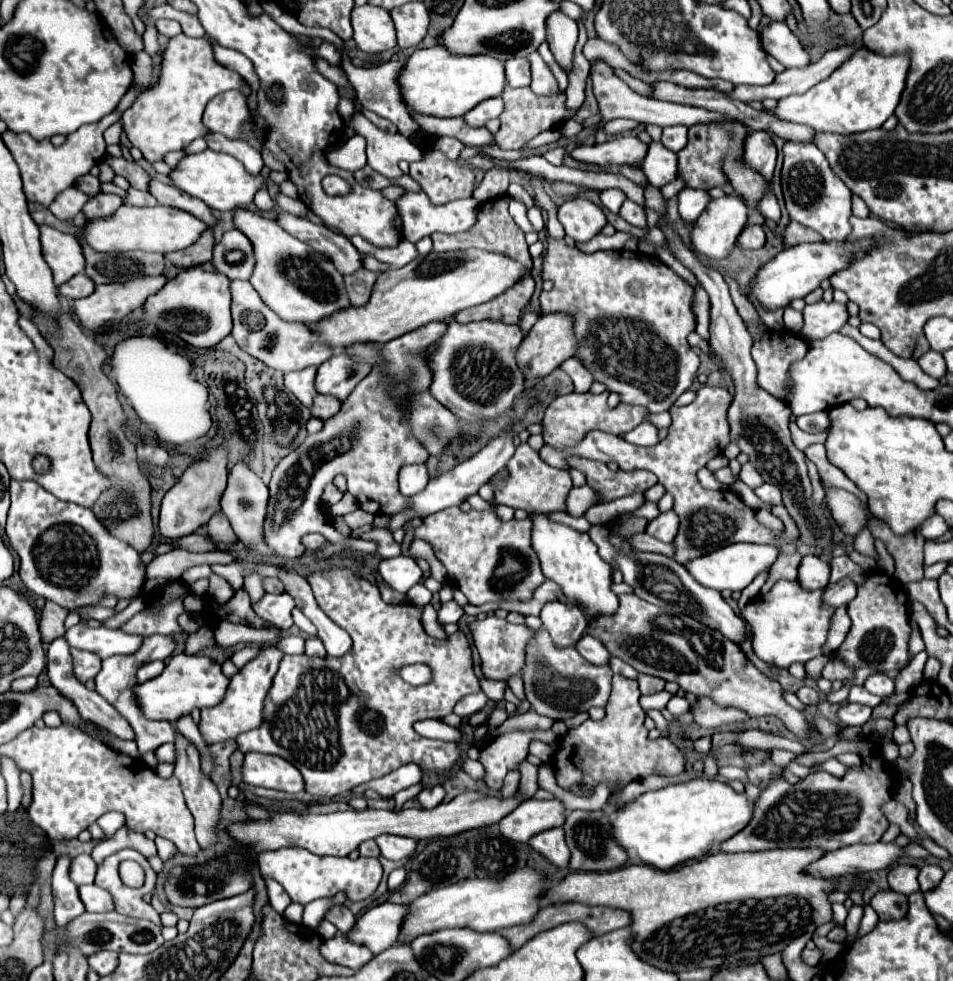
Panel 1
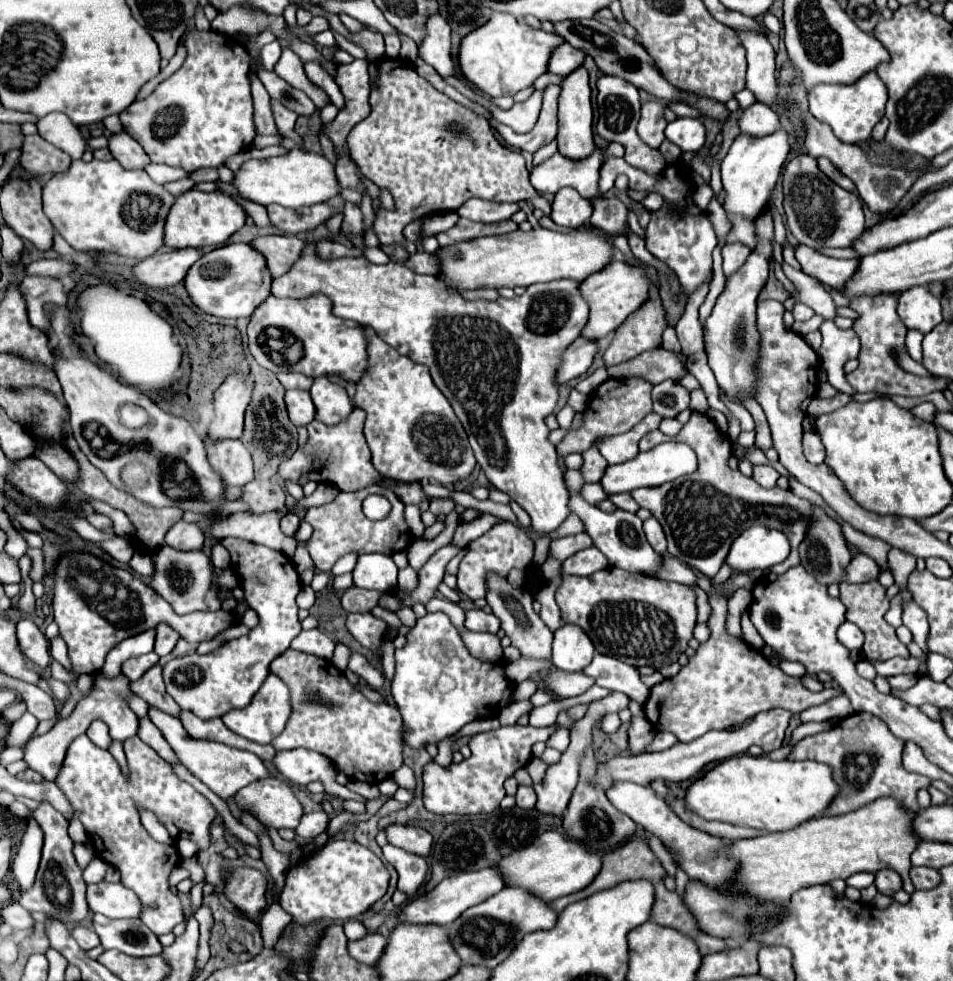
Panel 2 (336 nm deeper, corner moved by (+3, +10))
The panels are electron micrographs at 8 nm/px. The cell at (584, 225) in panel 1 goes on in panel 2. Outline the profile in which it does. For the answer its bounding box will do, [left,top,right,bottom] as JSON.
[549,188,593,228]

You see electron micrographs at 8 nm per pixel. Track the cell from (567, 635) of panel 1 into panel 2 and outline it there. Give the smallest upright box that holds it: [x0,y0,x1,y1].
[553,624,595,672]

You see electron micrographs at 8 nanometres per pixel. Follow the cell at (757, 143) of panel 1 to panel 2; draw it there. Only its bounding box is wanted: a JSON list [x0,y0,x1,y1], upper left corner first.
[739,102,779,136]

